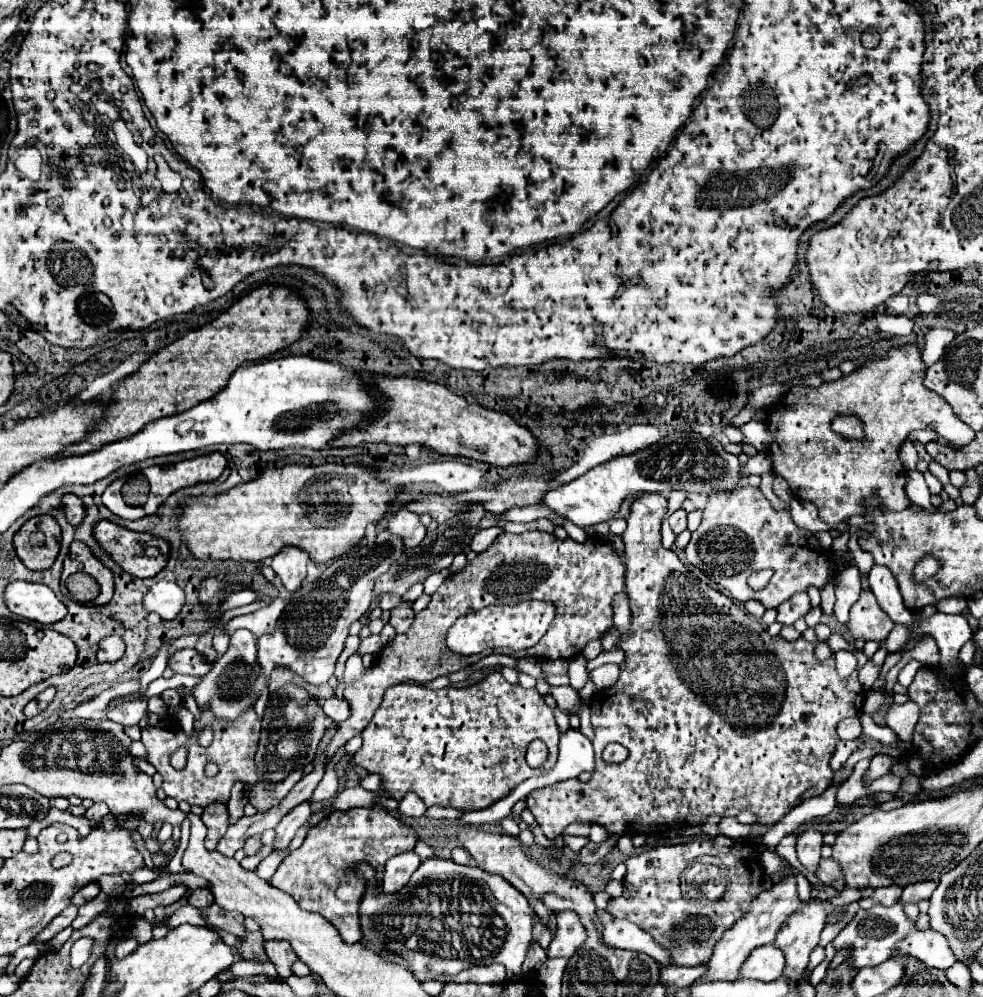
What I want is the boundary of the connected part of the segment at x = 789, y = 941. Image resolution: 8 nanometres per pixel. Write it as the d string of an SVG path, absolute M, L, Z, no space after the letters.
M818 899L804 903L796 913L792 913L784 921L774 941L774 947L778 947L784 953L784 975L790 977L790 981L798 981L798 977L806 971L810 953L818 945L820 931L824 929L824 925L826 903Z

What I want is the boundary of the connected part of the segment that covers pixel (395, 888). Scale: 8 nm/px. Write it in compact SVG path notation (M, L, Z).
M414 851L408 853L400 853L396 857L392 857L386 863L386 871L384 871L384 885L382 891L384 893L400 893L402 887L408 885L412 873L418 869L420 865L420 857Z

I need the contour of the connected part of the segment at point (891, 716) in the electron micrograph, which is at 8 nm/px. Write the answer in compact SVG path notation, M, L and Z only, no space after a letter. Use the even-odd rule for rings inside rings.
M906 701L904 705L892 703L888 707L884 723L886 723L886 727L890 727L898 735L900 741L910 743L918 717L920 717L920 709L918 709L918 705L914 701Z

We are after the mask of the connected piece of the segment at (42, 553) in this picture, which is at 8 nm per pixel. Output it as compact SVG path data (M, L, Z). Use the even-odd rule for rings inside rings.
M52 515L28 519L14 537L20 561L32 571L50 569L60 551L60 525Z

